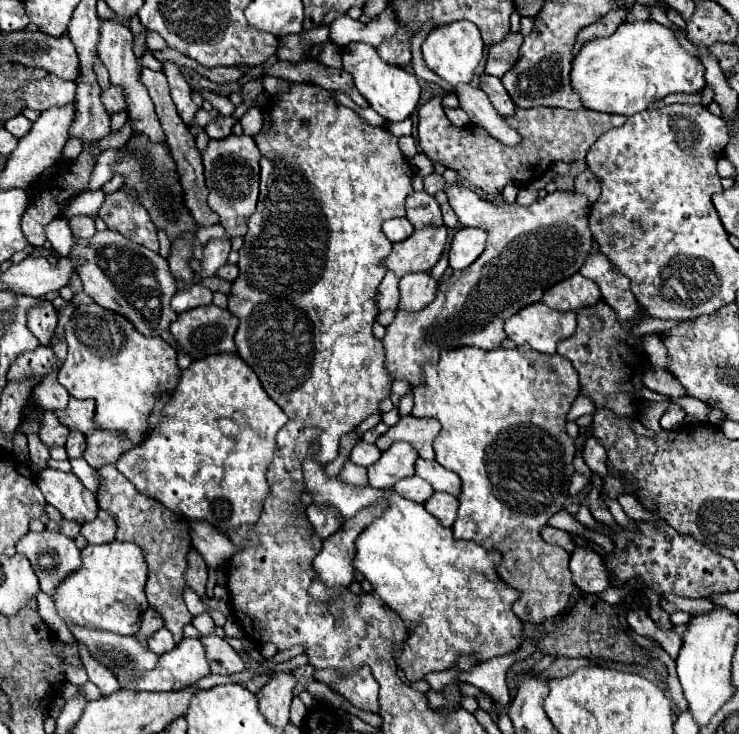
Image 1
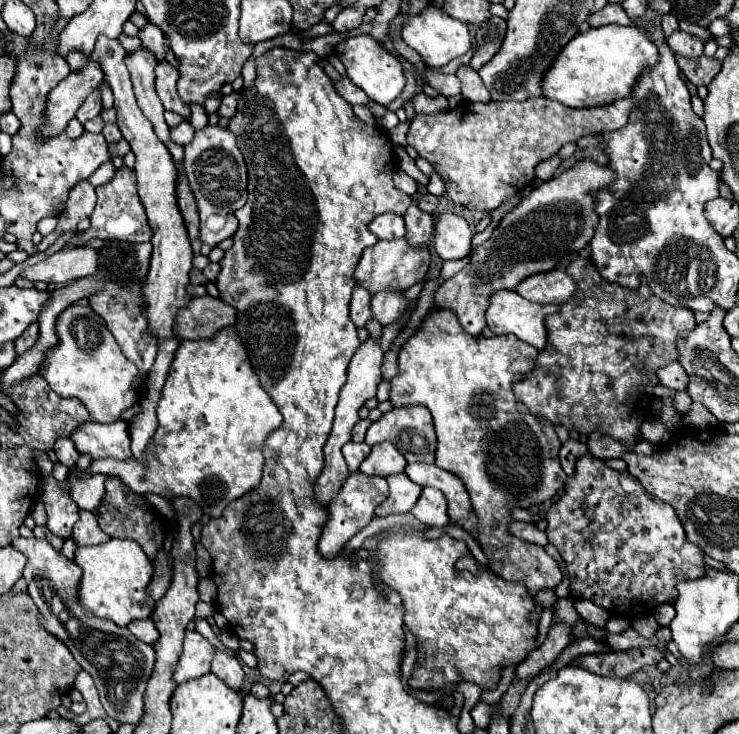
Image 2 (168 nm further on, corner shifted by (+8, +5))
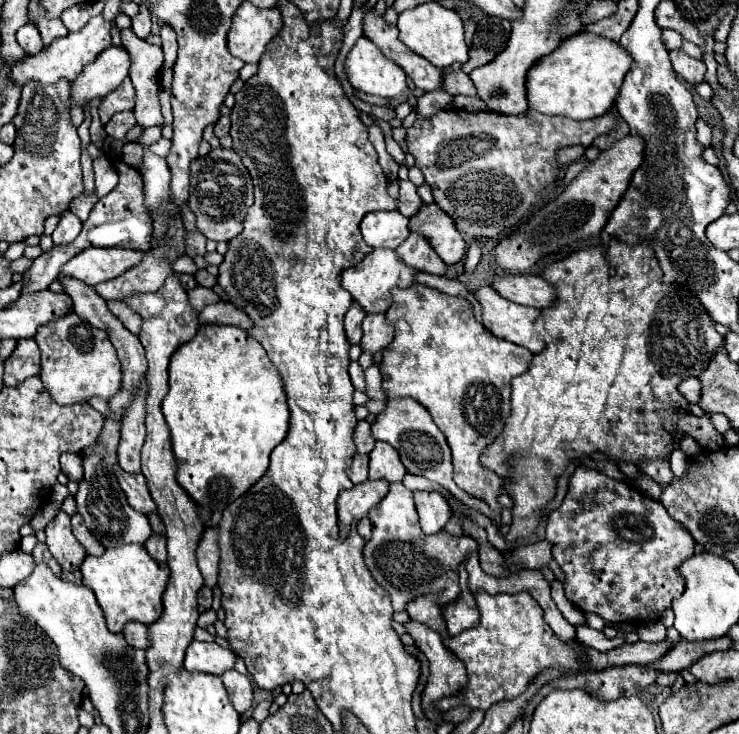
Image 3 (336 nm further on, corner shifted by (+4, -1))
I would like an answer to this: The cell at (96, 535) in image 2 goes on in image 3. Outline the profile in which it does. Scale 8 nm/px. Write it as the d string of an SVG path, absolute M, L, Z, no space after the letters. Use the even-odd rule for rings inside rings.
M74 514L74 516L72 516L72 532L74 532L76 540L86 548L86 552L88 552L90 556L102 556L102 554L104 554L102 544L88 532L88 528L84 526L80 514Z

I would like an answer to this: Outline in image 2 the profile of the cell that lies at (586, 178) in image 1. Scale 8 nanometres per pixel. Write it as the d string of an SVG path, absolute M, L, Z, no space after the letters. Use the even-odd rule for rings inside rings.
M584 136L576 142L576 152L574 152L574 158L576 160L594 160L596 164L608 164L608 158L606 154L596 148L598 146L598 138L596 136Z

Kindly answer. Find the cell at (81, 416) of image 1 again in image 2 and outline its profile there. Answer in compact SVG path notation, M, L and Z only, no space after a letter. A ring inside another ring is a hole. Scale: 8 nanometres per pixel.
M116 420L110 426L102 426L98 422L84 422L70 436L78 448L78 452L90 454L96 458L130 458L130 436L128 424L124 420Z

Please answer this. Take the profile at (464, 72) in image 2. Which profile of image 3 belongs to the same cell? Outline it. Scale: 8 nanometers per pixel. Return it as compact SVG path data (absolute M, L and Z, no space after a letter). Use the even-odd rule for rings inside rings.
M452 64L452 66L444 68L444 92L452 94L452 96L458 96L458 94L476 96L476 88L474 88L470 76L460 72L460 64Z

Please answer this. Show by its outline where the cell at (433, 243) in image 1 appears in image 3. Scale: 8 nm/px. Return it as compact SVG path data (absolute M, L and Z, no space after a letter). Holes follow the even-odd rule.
M376 248L376 250L372 250L360 264L356 264L354 268L344 270L340 284L342 284L342 288L344 288L346 292L350 292L352 300L358 302L366 314L372 314L372 312L384 314L384 312L390 308L390 304L392 304L390 290L392 290L394 286L400 286L400 288L412 286L412 284L414 284L414 274L416 274L416 270L410 268L410 266L406 266L406 264L396 256L394 250Z

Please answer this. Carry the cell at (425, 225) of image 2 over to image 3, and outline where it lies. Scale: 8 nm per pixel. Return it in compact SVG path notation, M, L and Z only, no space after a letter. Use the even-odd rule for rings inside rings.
M410 234L404 240L404 244L400 244L396 254L406 266L412 266L420 272L428 272L428 274L436 274L436 276L444 276L444 272L446 272L446 264L432 250L432 246L426 242L426 238L420 238L418 234Z

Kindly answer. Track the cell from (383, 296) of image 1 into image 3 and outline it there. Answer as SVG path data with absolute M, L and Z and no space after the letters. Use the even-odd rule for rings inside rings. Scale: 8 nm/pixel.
M356 302L346 312L346 316L344 316L344 328L346 328L346 338L348 338L350 344L358 344L360 342L364 316L366 316L366 312L362 312L362 308Z

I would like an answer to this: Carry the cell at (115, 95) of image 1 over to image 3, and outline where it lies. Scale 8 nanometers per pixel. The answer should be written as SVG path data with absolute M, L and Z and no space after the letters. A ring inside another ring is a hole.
M118 112L110 118L110 122L106 124L106 134L110 138L116 138L116 140L124 140L126 138L126 132L130 128L136 126L136 118L132 112Z

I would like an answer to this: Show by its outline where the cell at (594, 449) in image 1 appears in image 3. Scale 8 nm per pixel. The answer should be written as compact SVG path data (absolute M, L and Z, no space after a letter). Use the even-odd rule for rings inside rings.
M578 466L574 470L574 474L570 476L570 484L568 484L568 492L566 492L564 502L560 504L558 510L548 514L548 520L546 520L546 540L552 544L552 558L556 560L560 570L564 572L564 592L566 592L566 598L572 604L576 604L580 610L594 612L600 618L604 618L606 622L656 622L656 620L660 620L664 610L670 608L672 600L682 596L682 592L684 592L684 578L682 578L678 568L680 568L680 564L684 560L688 560L694 554L694 538L690 536L690 532L686 528L682 528L674 518L668 516L666 508L660 502L642 496L636 488L632 488L626 482L612 480L612 478L604 476L602 472L586 468L586 466Z

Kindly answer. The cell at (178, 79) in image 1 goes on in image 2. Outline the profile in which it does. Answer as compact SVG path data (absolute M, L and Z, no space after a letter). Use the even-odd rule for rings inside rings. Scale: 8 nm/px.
M148 24L146 28L140 30L138 38L142 40L142 44L146 48L150 48L154 52L158 62L164 62L164 44L166 44L166 40L164 40L164 34L162 34L160 28L156 28L154 24Z

